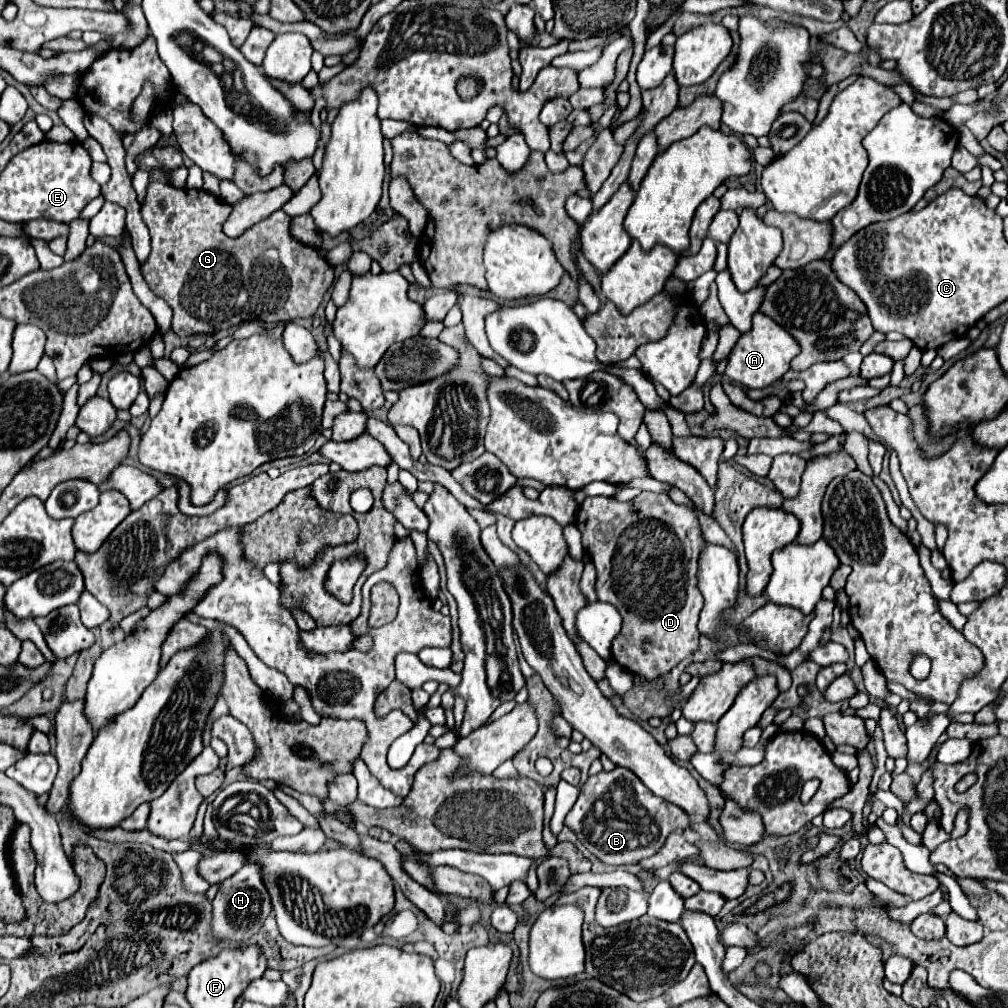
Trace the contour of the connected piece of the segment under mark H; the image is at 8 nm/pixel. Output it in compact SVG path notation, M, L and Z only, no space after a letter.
M247 864L237 874L233 874L231 878L219 884L219 892L213 900L211 930L219 940L231 940L231 942L243 944L251 940L263 928L263 922L271 912L273 912L271 896L267 894L267 888L263 886L261 868L257 864Z

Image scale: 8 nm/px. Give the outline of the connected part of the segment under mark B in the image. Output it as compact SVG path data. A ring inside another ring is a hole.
M615 766L611 772L601 770L587 778L575 806L565 818L565 824L575 830L583 846L601 862L621 866L653 856L675 828L689 828L689 818L685 810L679 810L679 806L655 798L655 794L651 794L651 790L647 790L631 770Z

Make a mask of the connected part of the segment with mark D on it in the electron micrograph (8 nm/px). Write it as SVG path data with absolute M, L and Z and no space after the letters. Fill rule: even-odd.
M641 492L629 502L617 502L607 496L585 498L579 506L575 526L581 532L583 548L591 560L595 560L597 582L595 592L601 602L613 604L623 616L623 628L611 644L611 656L617 664L633 674L641 674L647 680L675 668L681 660L699 650L699 612L703 608L703 596L697 588L697 558L703 548L703 534L695 512L687 506L675 504L667 494ZM643 642L651 642L651 650L643 650Z

